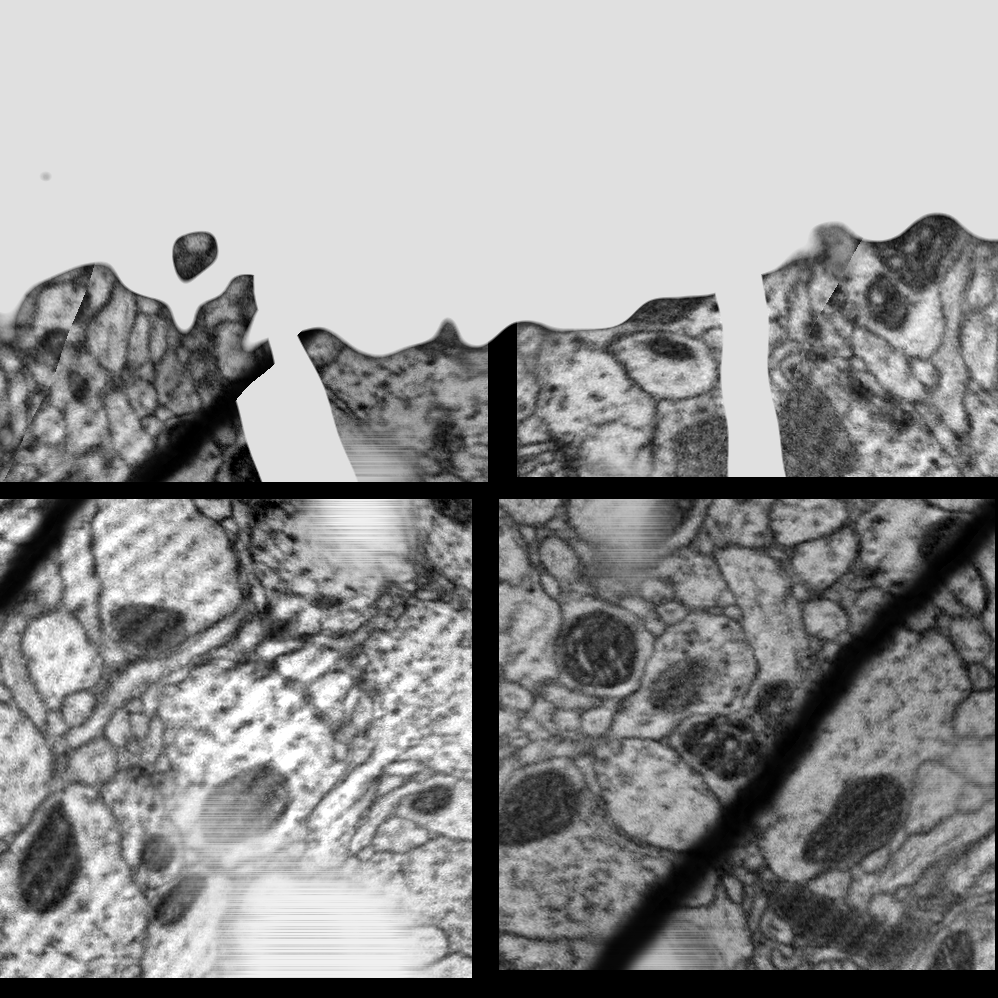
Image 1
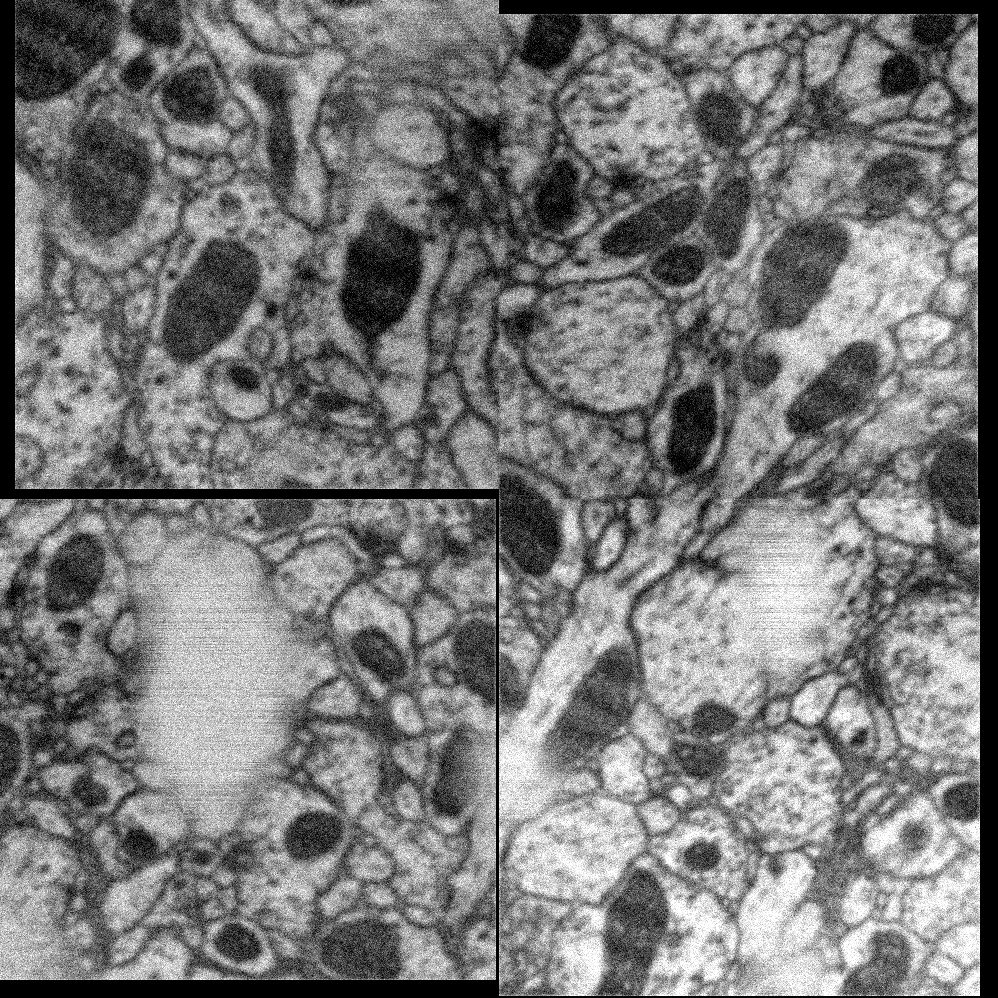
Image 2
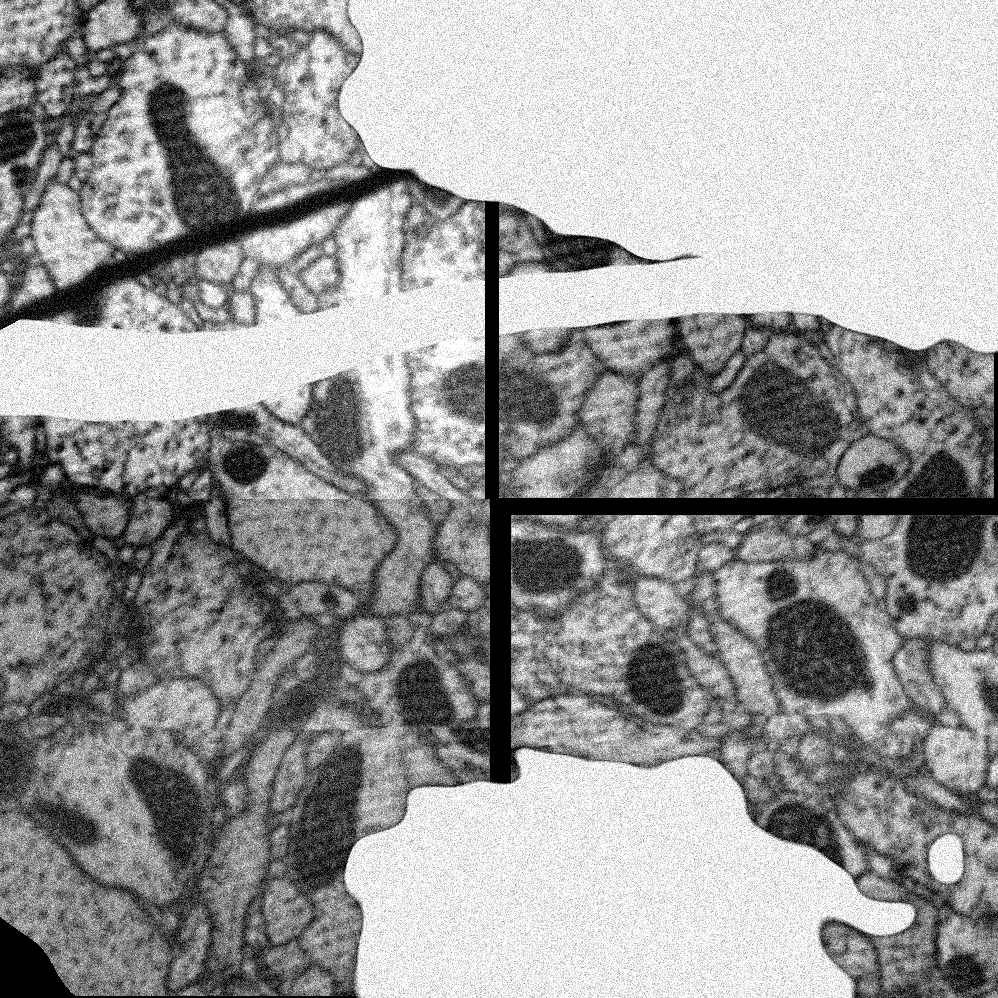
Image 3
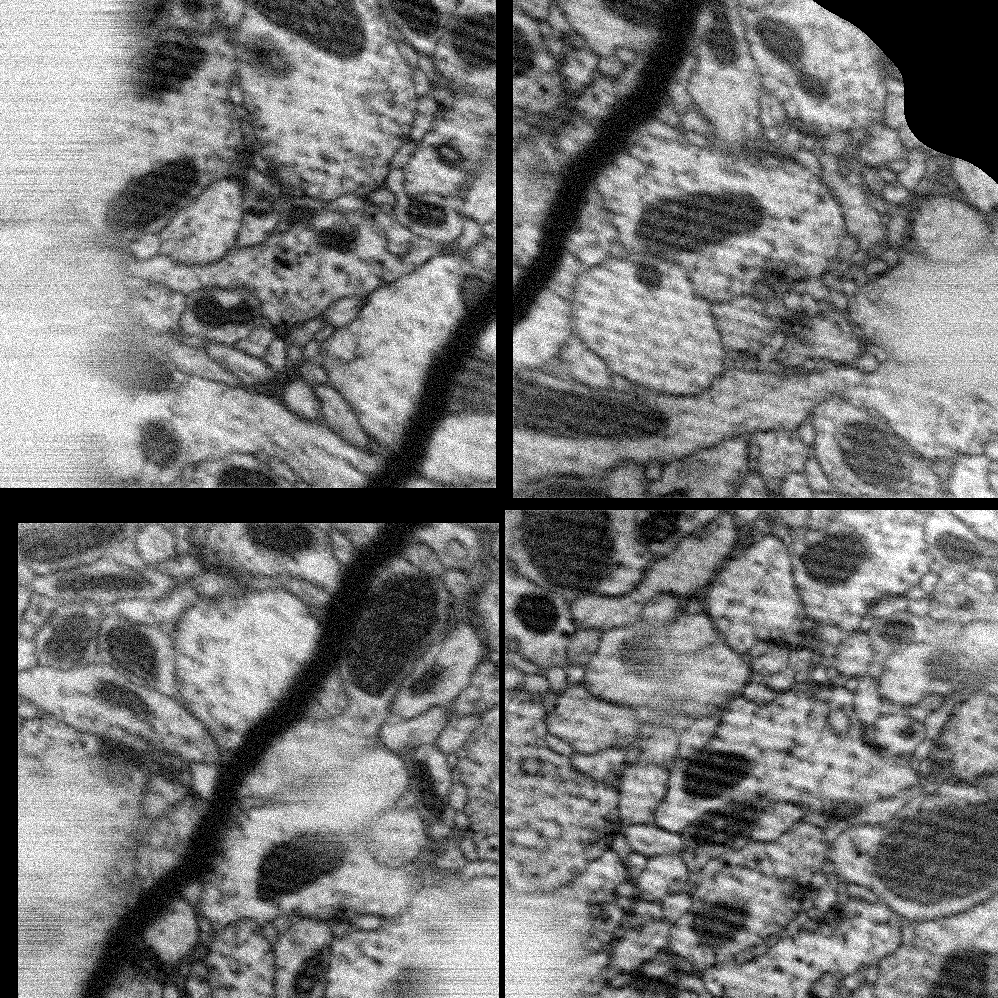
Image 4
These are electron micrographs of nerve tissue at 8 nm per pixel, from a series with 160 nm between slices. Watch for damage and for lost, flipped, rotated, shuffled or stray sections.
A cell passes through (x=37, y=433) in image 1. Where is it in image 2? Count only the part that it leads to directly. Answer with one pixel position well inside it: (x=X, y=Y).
(x=127, y=901)

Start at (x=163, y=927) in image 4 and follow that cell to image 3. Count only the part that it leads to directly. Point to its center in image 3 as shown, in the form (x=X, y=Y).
(x=957, y=753)

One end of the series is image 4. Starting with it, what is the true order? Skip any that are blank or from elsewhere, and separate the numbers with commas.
4, 2, 3, 1

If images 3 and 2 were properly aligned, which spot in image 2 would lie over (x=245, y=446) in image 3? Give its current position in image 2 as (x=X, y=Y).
(x=690, y=727)

